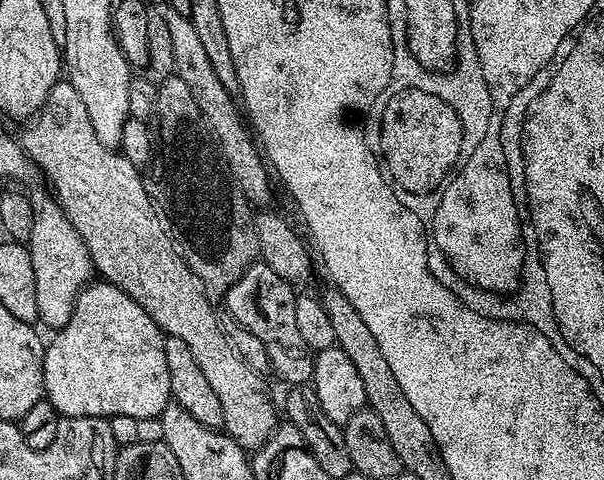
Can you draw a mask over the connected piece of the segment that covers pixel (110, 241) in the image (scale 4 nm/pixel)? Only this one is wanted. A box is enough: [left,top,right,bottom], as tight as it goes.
[21,80,277,452]

